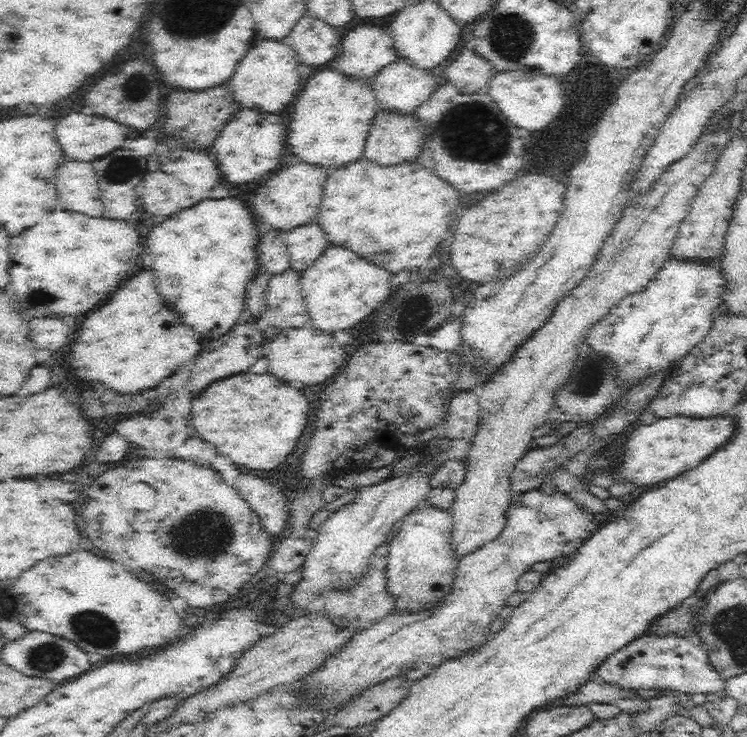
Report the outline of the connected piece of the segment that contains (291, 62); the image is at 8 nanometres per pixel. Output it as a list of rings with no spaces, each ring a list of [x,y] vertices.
[[[262,38],[252,44],[252,48],[246,52],[246,56],[238,62],[230,84],[234,88],[236,100],[242,102],[244,106],[258,108],[258,110],[282,110],[288,102],[294,100],[294,92],[298,88],[298,52],[294,46],[284,44],[282,40],[272,38]]]

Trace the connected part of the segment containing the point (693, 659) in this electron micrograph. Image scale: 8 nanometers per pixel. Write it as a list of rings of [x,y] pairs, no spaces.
[[[686,637],[634,638],[605,656],[604,660],[594,667],[593,676],[608,683],[616,682],[625,688],[636,690],[664,688],[675,693],[702,693],[708,696],[725,689],[724,680],[716,671],[710,669],[706,649],[694,646]]]

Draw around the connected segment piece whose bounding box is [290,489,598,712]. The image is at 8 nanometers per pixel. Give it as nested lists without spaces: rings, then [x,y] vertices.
[[[540,489],[526,491],[522,506],[518,508],[509,506],[503,531],[494,540],[485,542],[480,548],[460,557],[454,588],[440,605],[420,614],[396,616],[389,613],[378,624],[350,636],[335,651],[328,653],[310,674],[300,678],[298,686],[296,684],[290,686],[290,694],[294,696],[294,702],[292,702],[294,708],[304,710],[304,712],[306,710],[334,712],[336,710],[332,708],[338,708],[338,706],[342,708],[342,704],[356,699],[363,691],[390,678],[405,675],[419,664],[426,663],[435,668],[440,667],[446,662],[465,657],[467,653],[473,653],[474,650],[482,648],[486,642],[492,640],[494,634],[490,634],[490,626],[499,615],[507,613],[506,600],[517,590],[517,578],[528,570],[529,564],[536,561],[550,561],[554,558],[573,557],[588,536],[596,530],[598,530],[598,523],[582,514],[563,493],[554,491],[548,496]]]

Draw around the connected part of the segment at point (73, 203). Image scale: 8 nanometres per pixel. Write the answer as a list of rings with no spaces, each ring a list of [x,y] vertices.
[[[66,160],[58,166],[56,178],[58,206],[64,210],[78,210],[88,216],[100,216],[104,202],[98,190],[98,180],[90,162]]]

